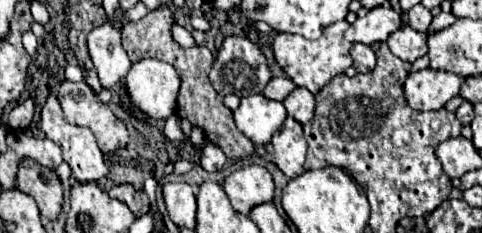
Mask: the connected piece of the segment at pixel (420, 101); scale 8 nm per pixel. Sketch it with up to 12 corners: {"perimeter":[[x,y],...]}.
{"perimeter":[[413,72],[405,100],[415,112],[441,110],[459,94],[461,76]]}

